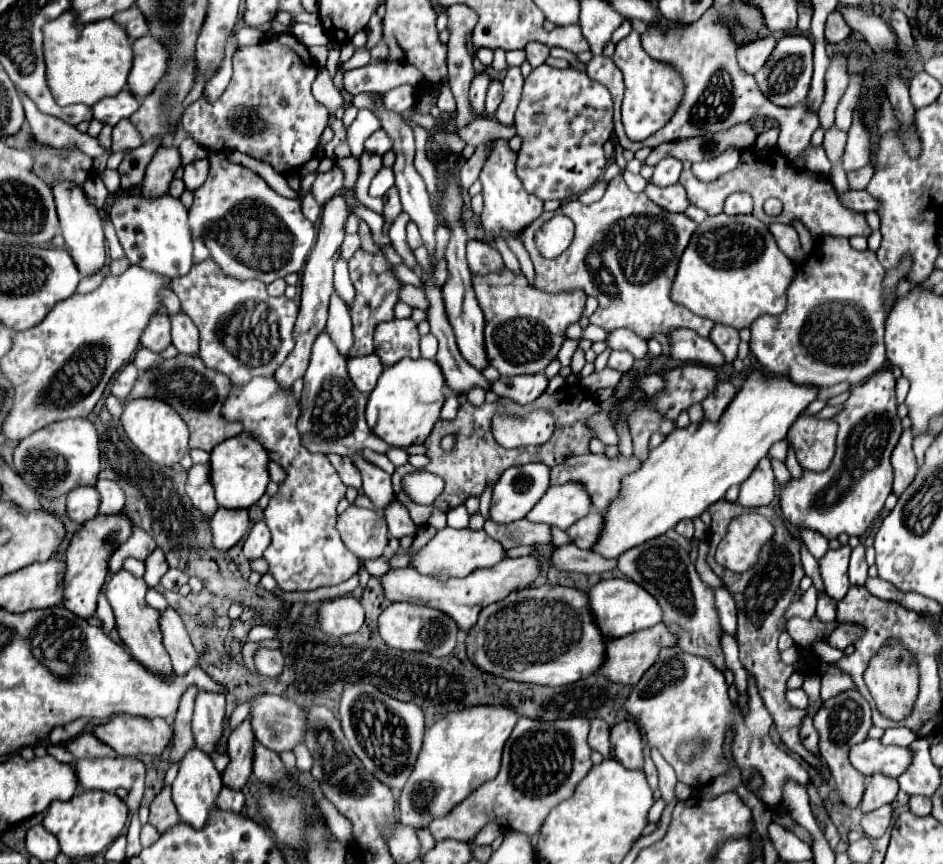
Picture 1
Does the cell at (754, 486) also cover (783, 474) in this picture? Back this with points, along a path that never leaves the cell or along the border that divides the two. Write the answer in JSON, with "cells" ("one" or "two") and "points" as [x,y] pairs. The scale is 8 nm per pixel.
{"cells":"two","points":[[770,459],[773,468],[773,473],[775,476],[775,481],[778,486]]}

